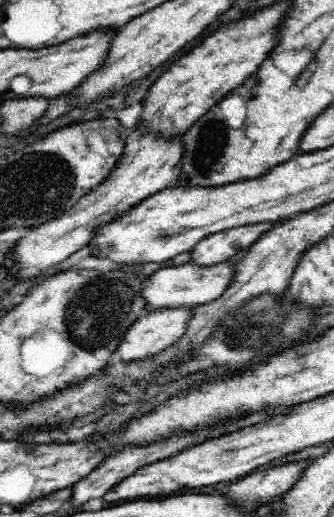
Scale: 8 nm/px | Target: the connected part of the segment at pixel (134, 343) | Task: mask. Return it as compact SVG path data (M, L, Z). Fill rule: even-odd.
M194 307L160 308L138 318L118 346L124 362L158 354L184 334Z

